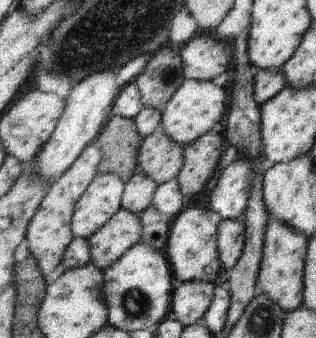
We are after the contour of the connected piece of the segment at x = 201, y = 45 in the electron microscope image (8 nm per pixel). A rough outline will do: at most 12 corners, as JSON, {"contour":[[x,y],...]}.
{"contour":[[199,33],[178,48],[186,79],[228,71],[222,43]]}

